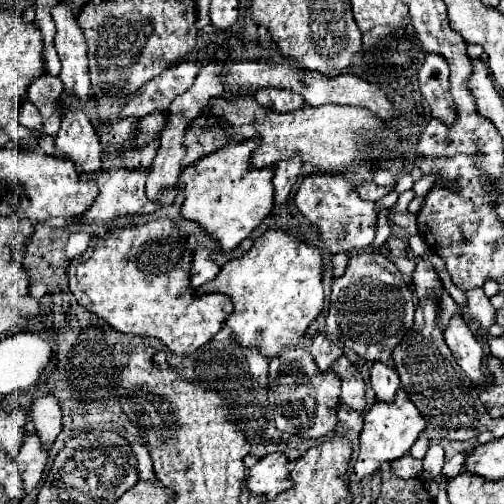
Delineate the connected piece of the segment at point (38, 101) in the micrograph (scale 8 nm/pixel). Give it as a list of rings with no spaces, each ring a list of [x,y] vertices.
[[[44,73],[34,79],[26,95],[40,109],[40,115],[44,121],[42,133],[52,137],[58,133],[58,127],[60,127],[60,115],[54,115],[54,103],[60,93],[62,93],[62,81],[56,75]]]

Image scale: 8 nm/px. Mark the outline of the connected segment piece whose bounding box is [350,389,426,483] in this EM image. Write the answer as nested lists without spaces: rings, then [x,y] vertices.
[[[398,389],[396,401],[392,405],[374,403],[374,407],[364,415],[364,427],[360,433],[360,455],[350,473],[350,481],[360,483],[364,477],[374,475],[384,463],[408,455],[410,447],[414,445],[418,435],[424,431],[424,427],[426,427],[424,423],[426,421],[422,419],[422,415],[414,407],[414,403],[410,403],[410,397],[406,395],[406,391],[402,391],[402,389]]]

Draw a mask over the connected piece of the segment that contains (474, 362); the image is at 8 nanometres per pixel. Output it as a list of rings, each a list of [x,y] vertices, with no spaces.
[[[450,319],[444,339],[456,357],[458,365],[464,369],[464,373],[478,385],[488,385],[488,377],[484,373],[484,351],[480,343],[474,339],[472,331],[468,329],[462,319]]]

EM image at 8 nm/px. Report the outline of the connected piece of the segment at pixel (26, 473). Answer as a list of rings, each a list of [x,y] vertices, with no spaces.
[[[28,433],[22,443],[22,449],[18,453],[18,459],[16,459],[16,463],[22,471],[22,479],[24,479],[24,495],[30,495],[36,489],[36,485],[42,477],[42,471],[46,467],[46,457],[48,457],[48,453],[46,453],[46,449],[42,449],[38,435]]]

